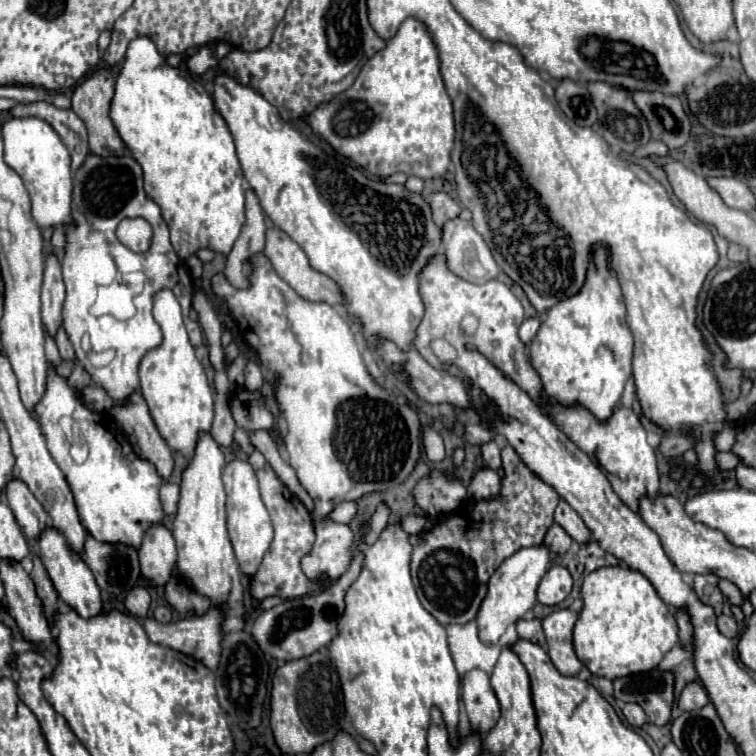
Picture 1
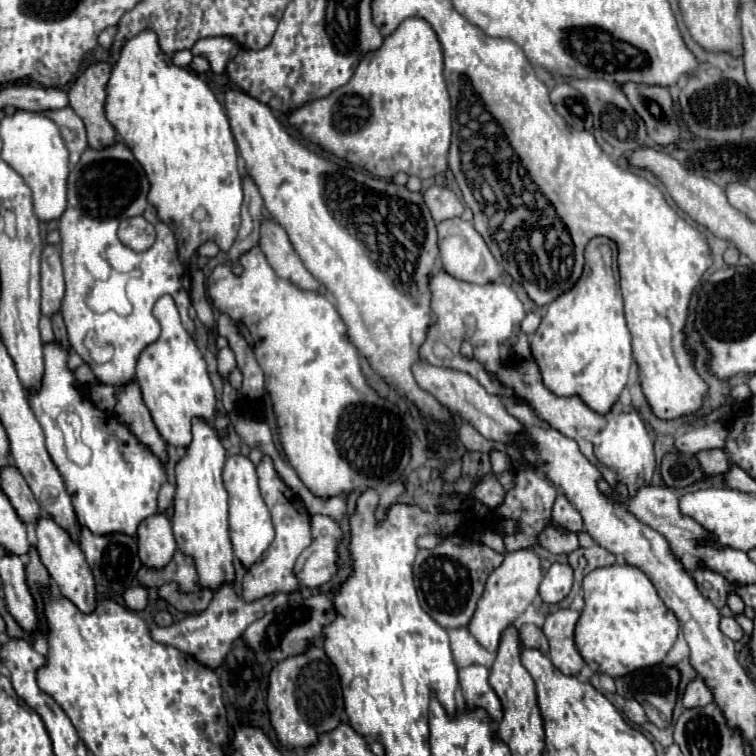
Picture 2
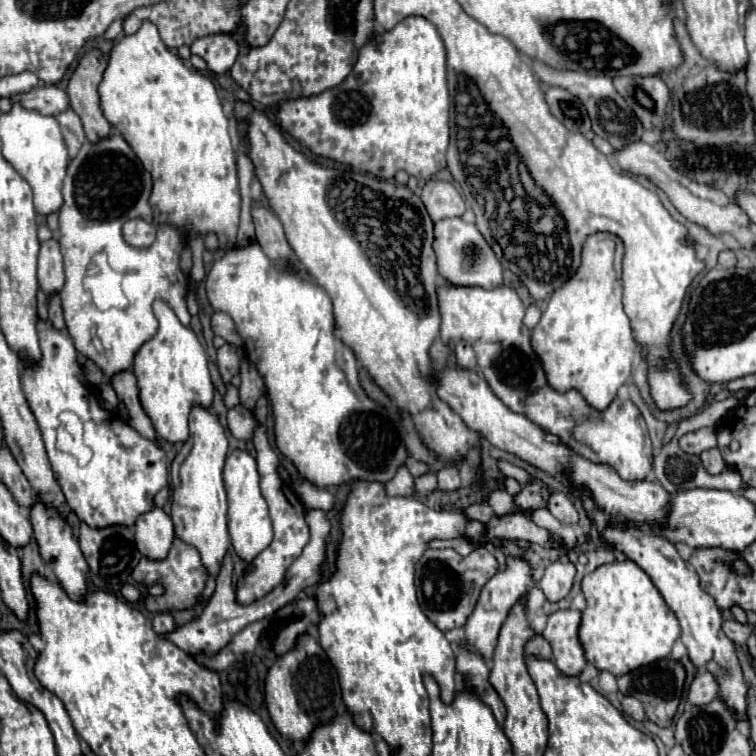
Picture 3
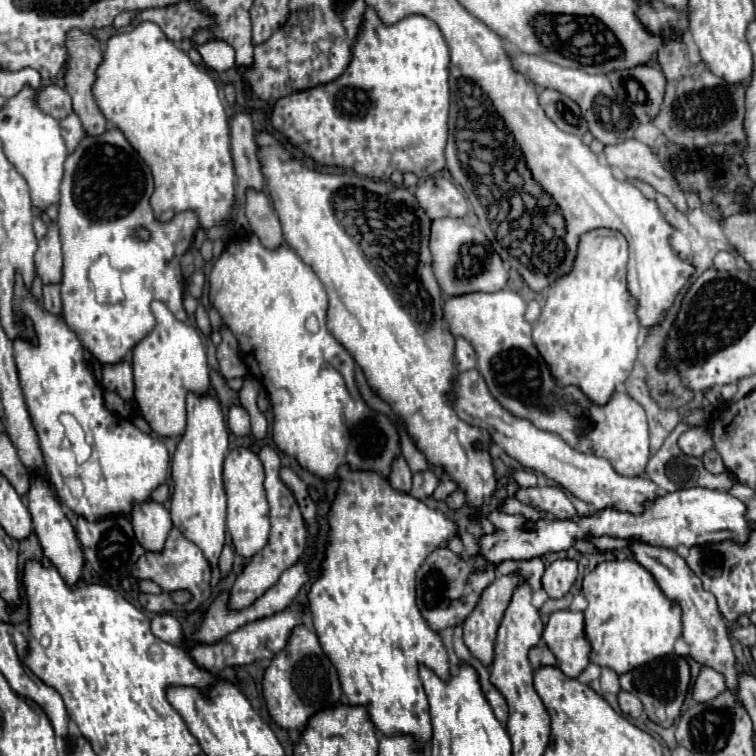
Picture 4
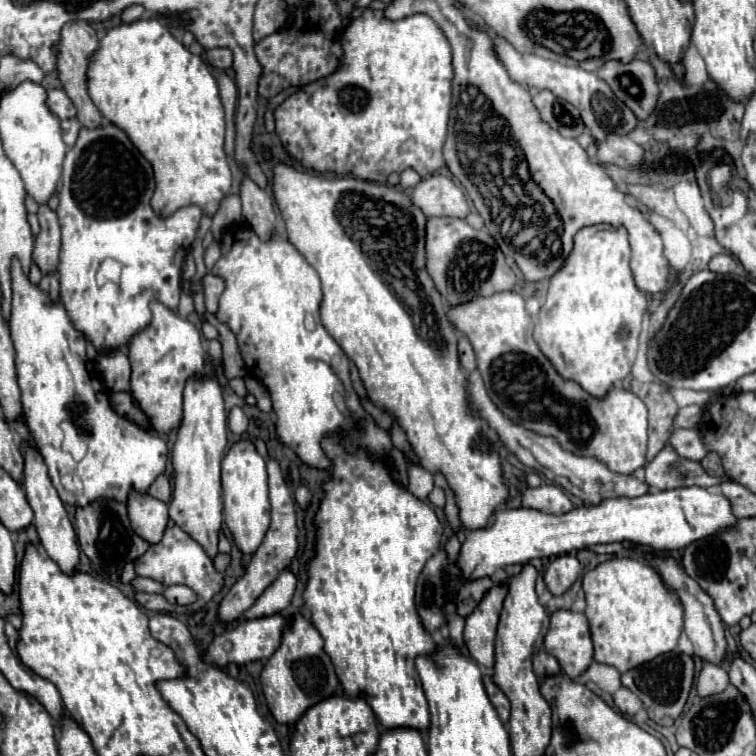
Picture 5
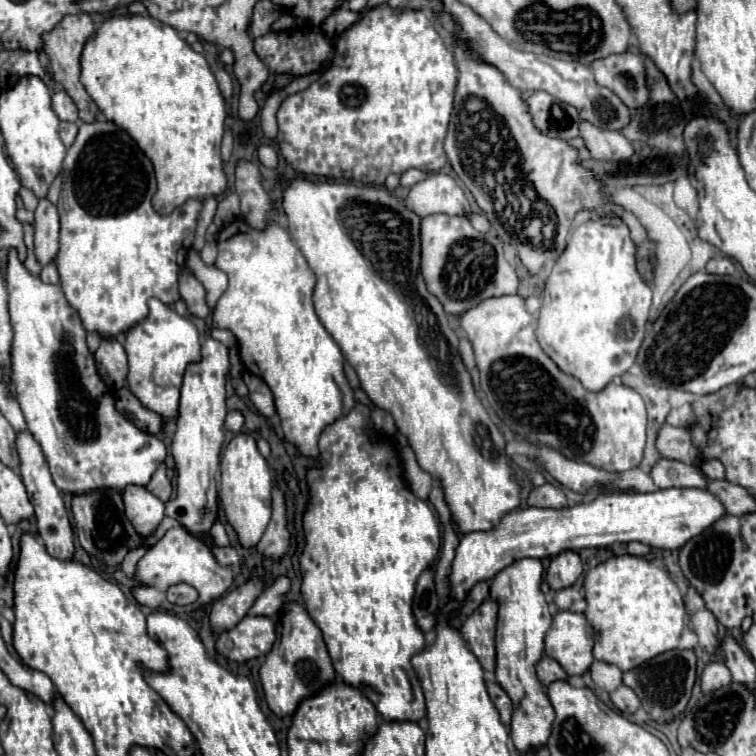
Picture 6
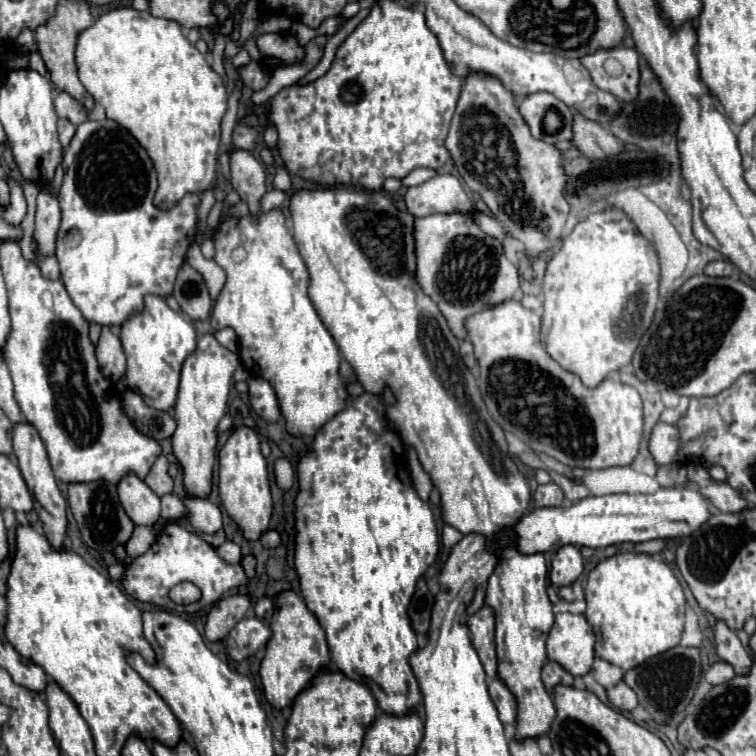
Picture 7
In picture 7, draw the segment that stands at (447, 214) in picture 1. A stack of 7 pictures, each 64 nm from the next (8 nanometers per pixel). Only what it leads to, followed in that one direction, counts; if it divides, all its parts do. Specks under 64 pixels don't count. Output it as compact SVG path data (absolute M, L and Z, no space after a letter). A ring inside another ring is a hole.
M438 174L420 186L408 188L404 202L412 216L430 216L444 212L472 212L472 202L466 196L460 180L452 174Z

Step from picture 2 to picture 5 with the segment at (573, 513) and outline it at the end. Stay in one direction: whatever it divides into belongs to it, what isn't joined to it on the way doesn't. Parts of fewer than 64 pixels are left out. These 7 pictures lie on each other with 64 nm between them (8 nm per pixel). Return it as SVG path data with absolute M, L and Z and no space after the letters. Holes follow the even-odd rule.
M544 484L538 488L528 488L522 496L522 506L524 508L536 508L540 512L570 512L574 506L566 492L560 486Z

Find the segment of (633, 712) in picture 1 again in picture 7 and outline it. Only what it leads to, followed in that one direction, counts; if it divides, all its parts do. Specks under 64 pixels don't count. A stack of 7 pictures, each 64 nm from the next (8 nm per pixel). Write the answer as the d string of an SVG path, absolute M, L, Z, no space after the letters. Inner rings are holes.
M618 682L616 686L612 686L612 688L608 688L606 690L608 692L608 700L614 704L614 706L618 706L620 710L634 710L636 706L638 706L638 700L636 700L636 692L626 684L626 682Z

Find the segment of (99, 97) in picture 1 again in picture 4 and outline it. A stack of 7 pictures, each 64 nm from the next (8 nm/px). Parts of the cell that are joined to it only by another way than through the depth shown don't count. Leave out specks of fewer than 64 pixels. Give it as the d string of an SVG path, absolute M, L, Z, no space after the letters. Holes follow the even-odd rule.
M70 30L68 38L66 38L66 50L68 50L68 60L64 62L64 84L66 84L66 92L72 98L72 106L74 112L78 114L78 118L82 120L82 126L86 130L86 134L98 136L100 132L106 130L106 118L102 116L100 108L96 106L96 100L92 96L92 84L96 80L96 68L100 66L102 60L102 48L100 42L86 30Z

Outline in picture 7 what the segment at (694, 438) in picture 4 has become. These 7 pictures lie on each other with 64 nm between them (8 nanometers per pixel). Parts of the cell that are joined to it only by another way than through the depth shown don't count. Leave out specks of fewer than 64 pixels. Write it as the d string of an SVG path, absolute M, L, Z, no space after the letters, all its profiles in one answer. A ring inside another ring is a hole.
M656 422L648 438L648 450L654 456L658 465L670 464L677 461L678 432L672 424Z

